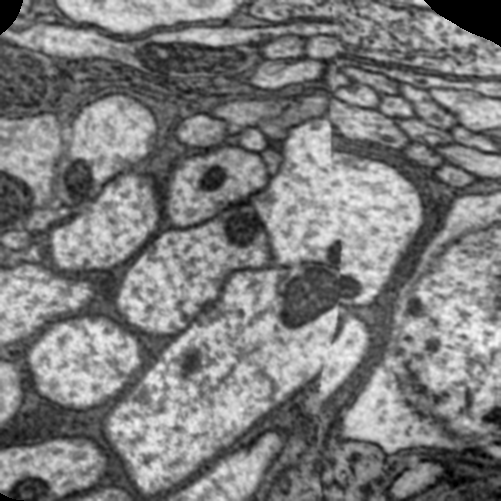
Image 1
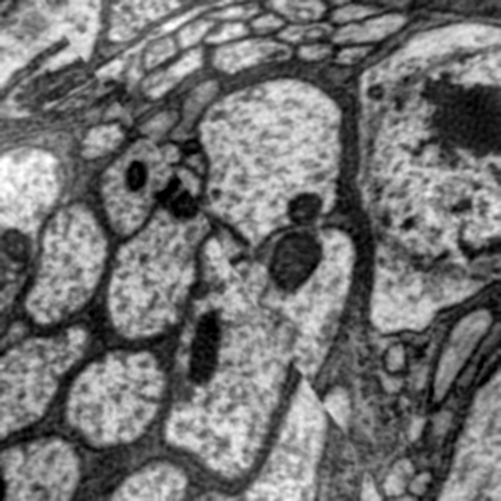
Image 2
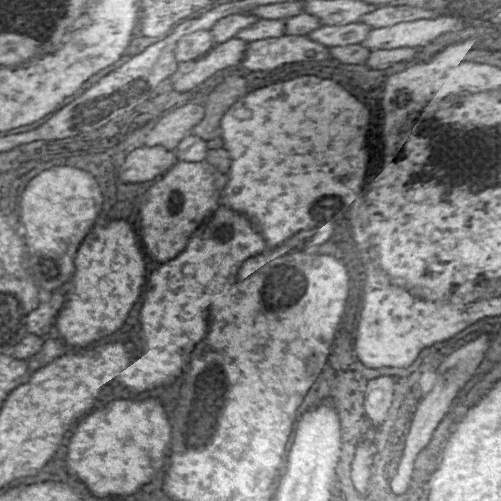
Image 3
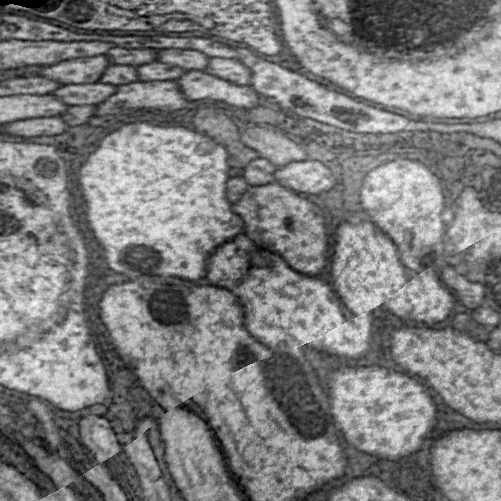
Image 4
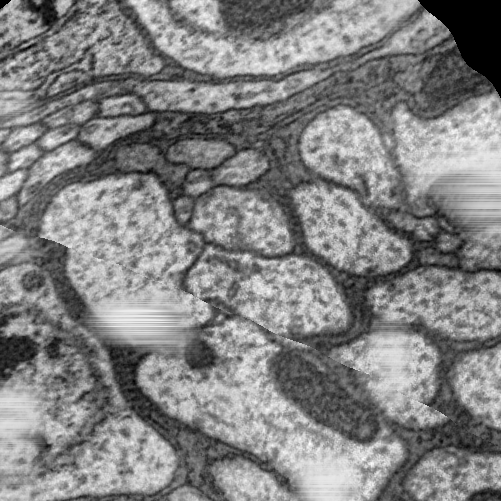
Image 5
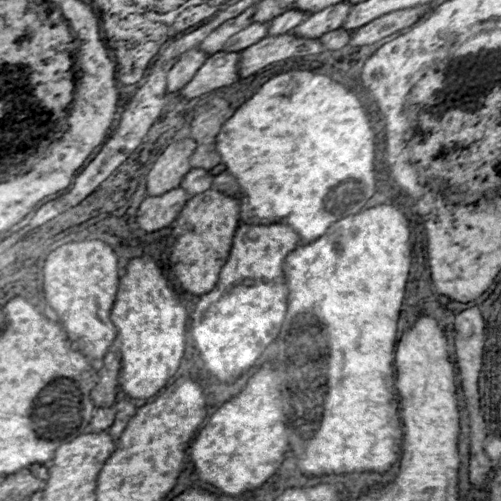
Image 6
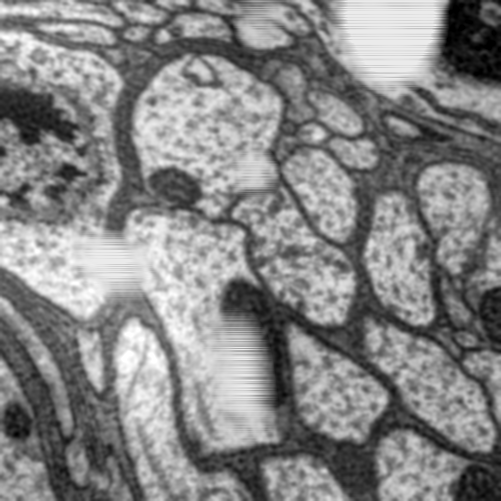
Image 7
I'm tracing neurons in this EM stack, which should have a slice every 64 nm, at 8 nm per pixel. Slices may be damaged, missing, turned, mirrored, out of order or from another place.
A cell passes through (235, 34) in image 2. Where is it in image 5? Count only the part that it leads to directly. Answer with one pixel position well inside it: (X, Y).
(52, 140)

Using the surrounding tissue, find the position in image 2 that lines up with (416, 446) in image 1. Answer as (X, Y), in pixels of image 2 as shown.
(445, 314)

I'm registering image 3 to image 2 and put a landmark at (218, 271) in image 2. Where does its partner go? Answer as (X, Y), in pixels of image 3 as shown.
(225, 330)

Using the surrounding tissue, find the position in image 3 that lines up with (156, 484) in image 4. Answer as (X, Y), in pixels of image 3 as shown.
(358, 464)

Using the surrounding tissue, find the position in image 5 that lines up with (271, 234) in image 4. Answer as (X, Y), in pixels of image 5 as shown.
(235, 237)

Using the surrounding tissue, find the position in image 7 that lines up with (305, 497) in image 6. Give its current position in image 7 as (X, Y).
(292, 471)

